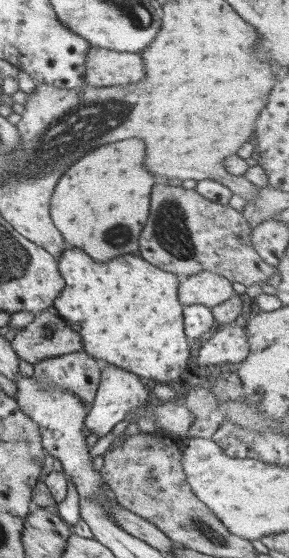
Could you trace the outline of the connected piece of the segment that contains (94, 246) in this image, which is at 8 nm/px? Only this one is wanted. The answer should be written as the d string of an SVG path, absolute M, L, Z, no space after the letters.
M124 139L80 157L58 179L50 194L49 216L67 248L84 251L96 263L122 253L138 255L138 233L148 217L148 195L152 187L152 177L142 169L142 157L142 143Z

